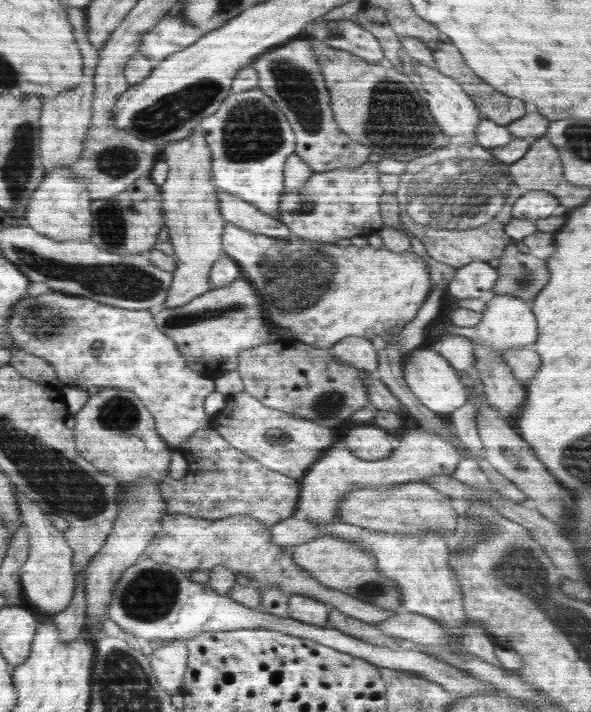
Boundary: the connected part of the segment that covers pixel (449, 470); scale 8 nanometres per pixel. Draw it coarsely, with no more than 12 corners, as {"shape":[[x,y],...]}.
{"shape":[[420,426],[392,456],[362,460],[338,440],[300,478],[298,510],[339,523],[340,499],[451,475],[461,454]]}

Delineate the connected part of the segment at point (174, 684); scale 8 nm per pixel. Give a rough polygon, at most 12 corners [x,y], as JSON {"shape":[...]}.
{"shape":[[187,641],[154,650],[147,658],[158,684],[180,693],[188,663]]}

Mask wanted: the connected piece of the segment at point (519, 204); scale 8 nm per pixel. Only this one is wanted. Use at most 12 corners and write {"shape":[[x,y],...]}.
{"shape":[[526,192],[513,217],[535,221],[561,211],[548,192]]}

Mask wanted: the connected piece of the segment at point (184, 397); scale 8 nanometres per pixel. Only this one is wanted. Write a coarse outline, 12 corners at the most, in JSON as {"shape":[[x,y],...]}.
{"shape":[[26,292],[5,327],[65,387],[133,392],[178,449],[215,381],[153,310]]}

